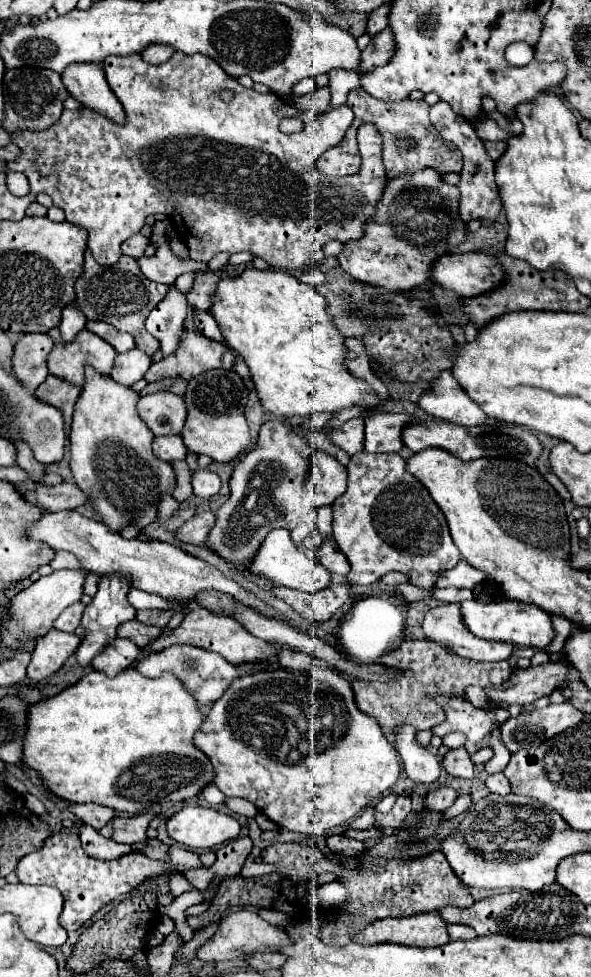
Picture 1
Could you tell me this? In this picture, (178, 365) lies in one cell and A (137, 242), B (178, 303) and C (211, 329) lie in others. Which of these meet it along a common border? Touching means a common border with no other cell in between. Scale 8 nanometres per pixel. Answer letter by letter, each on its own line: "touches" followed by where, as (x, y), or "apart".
A: apart
B: touches (178, 345)
C: touches (210, 338)

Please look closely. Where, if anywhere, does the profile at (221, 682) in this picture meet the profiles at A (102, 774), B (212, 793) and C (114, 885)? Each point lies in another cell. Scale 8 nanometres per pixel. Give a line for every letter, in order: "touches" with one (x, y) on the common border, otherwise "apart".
A: touches (176, 676)
B: apart
C: apart

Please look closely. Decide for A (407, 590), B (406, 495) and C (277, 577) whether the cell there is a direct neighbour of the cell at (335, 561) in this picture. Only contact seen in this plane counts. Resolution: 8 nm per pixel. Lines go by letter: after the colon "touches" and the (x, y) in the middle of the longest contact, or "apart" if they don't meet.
A: apart
B: touches (342, 554)
C: touches (323, 566)

